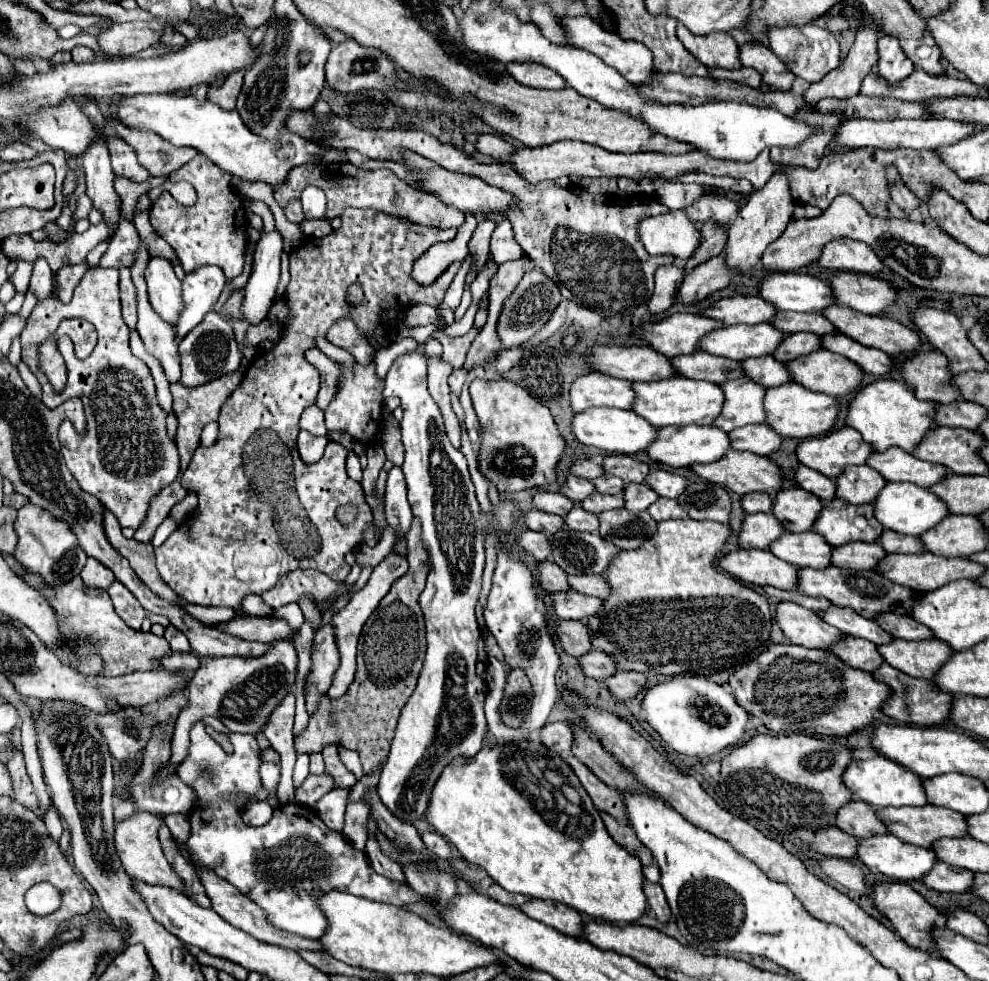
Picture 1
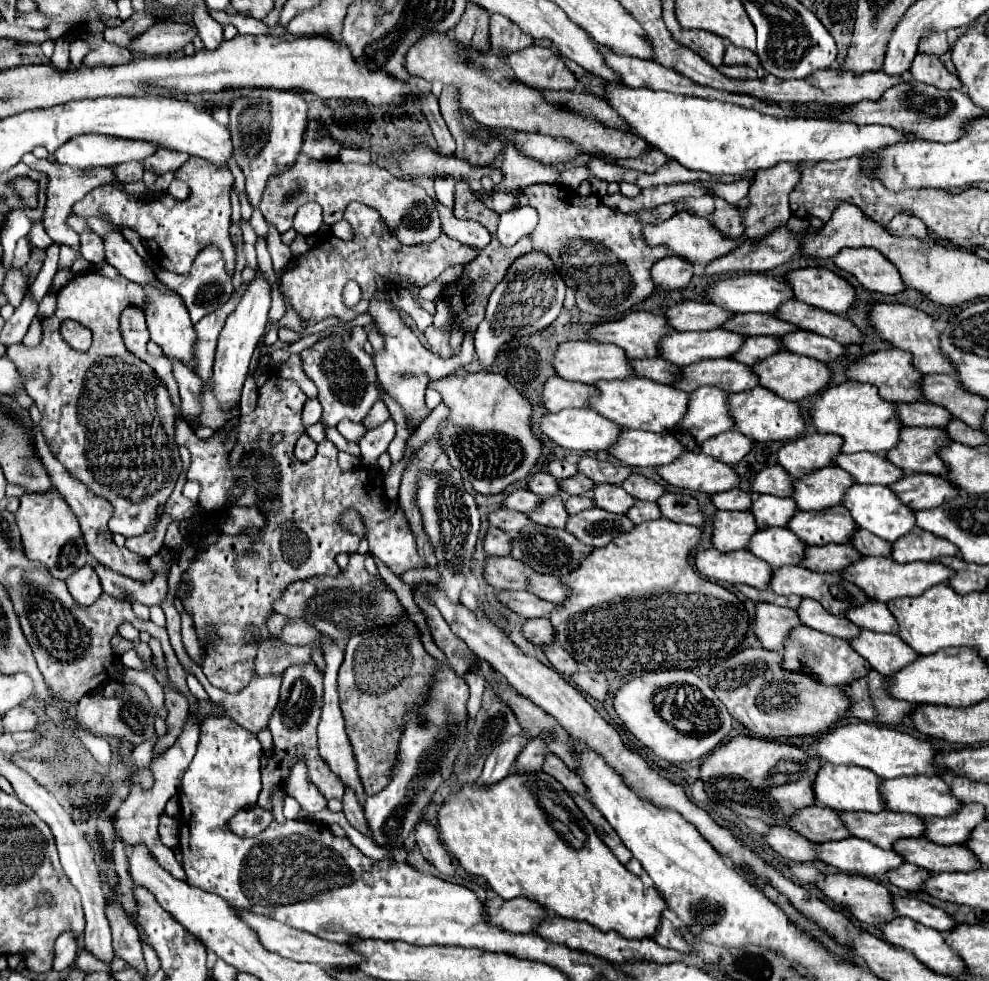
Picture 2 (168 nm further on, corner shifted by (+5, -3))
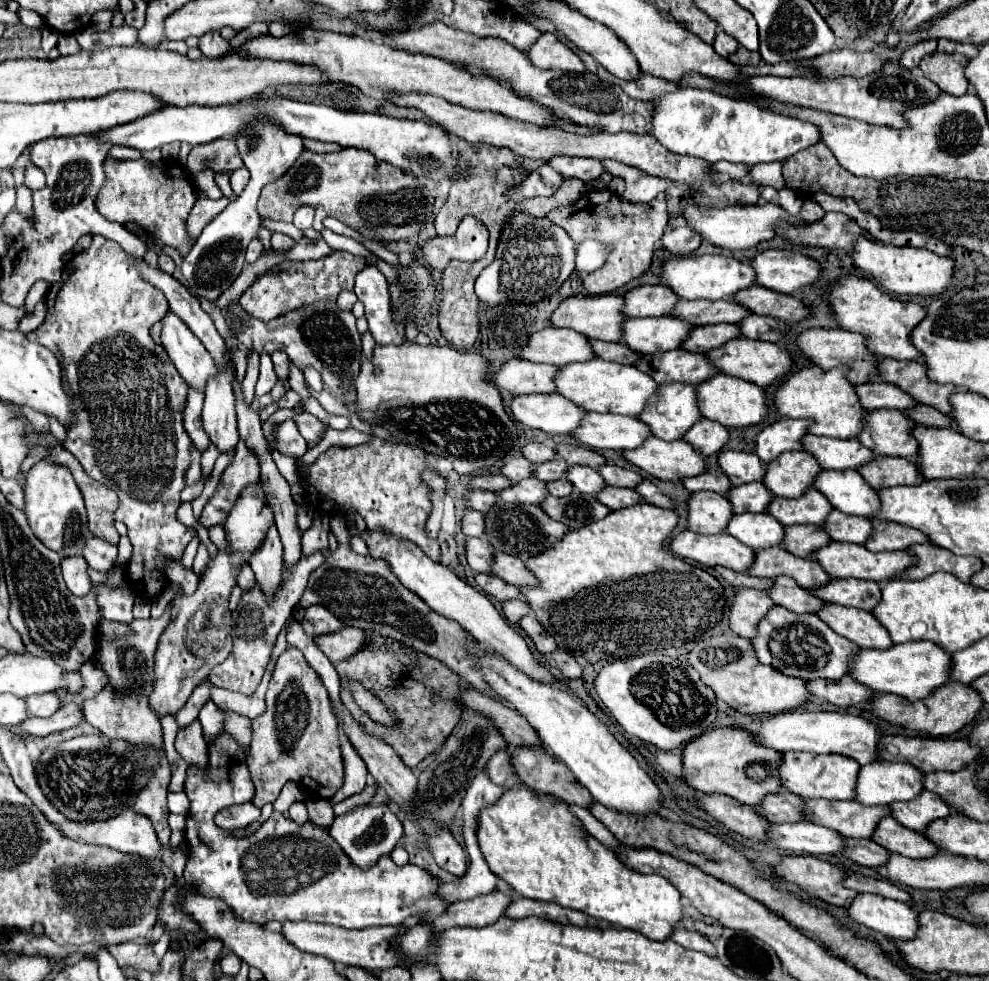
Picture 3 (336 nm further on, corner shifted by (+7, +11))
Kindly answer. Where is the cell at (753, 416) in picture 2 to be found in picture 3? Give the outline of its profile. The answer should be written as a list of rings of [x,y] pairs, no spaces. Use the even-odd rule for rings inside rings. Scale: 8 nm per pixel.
[[[718,374],[698,386],[698,406],[704,418],[716,420],[726,428],[754,426],[768,416],[768,402],[766,402],[764,388],[736,376],[726,376],[726,374]]]

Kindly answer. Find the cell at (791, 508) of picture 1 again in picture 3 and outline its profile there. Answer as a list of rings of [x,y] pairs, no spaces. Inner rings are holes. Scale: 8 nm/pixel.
[[[750,482],[744,486],[734,486],[728,492],[728,498],[732,500],[734,512],[766,512],[768,504],[772,502],[772,492],[764,488],[762,482]]]

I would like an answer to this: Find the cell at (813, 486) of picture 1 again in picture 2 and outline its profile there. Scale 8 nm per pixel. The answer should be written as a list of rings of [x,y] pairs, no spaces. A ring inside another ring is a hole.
[[[768,466],[760,470],[750,480],[752,494],[772,494],[772,496],[792,496],[792,478],[782,470],[782,466]]]

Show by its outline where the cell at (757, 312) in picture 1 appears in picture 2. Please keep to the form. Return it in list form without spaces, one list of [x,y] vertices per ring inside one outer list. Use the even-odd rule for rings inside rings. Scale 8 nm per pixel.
[[[682,300],[672,304],[666,312],[666,324],[676,332],[686,330],[714,330],[722,326],[732,314],[724,308],[706,304],[706,302],[694,302],[694,300]]]

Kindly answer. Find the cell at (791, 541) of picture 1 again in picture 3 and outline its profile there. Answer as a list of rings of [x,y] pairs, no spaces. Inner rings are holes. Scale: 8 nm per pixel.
[[[768,512],[738,514],[730,520],[726,532],[754,550],[782,546],[784,542],[784,526]]]

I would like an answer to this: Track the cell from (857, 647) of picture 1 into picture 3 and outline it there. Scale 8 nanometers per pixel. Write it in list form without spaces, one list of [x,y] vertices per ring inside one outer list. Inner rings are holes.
[[[782,606],[772,608],[772,612],[764,616],[758,628],[758,636],[754,638],[754,648],[762,664],[770,664],[788,676],[804,680],[840,680],[844,674],[848,674],[852,656],[860,652],[860,646],[832,632],[832,628],[824,624],[816,614],[796,614]]]

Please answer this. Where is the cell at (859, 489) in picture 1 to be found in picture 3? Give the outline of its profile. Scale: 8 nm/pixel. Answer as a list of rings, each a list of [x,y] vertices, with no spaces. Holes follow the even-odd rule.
[[[784,452],[776,460],[766,464],[764,484],[774,496],[800,498],[808,488],[814,486],[812,480],[820,474],[822,466],[816,456],[802,452]]]

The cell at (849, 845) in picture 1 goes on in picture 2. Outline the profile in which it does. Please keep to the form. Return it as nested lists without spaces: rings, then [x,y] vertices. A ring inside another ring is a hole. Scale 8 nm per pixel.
[[[770,826],[762,836],[766,844],[786,860],[794,862],[816,860],[814,844],[808,842],[804,836],[796,834],[794,830],[788,830],[786,826]]]

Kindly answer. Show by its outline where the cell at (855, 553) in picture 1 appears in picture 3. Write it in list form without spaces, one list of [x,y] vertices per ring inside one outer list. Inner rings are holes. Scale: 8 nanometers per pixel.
[[[788,526],[782,546],[798,558],[808,558],[830,542],[832,538],[820,526]]]

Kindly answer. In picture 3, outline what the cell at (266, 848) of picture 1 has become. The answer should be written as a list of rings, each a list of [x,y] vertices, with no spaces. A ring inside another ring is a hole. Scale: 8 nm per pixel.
[[[226,730],[220,732],[216,738],[212,738],[208,742],[208,764],[204,768],[198,768],[198,766],[188,766],[186,770],[186,796],[190,800],[190,810],[186,814],[186,832],[184,832],[184,840],[188,842],[188,862],[186,862],[186,868],[184,868],[184,880],[188,886],[196,888],[198,892],[202,892],[204,896],[220,896],[226,900],[226,904],[236,912],[236,916],[240,918],[246,918],[246,920],[256,920],[256,924],[268,924],[272,920],[308,920],[308,922],[324,922],[324,924],[336,924],[336,926],[342,926],[342,928],[348,928],[348,930],[362,930],[362,928],[370,928],[370,926],[400,926],[406,918],[420,918],[420,920],[426,920],[426,922],[434,922],[438,916],[442,916],[446,910],[448,910],[448,902],[438,894],[438,888],[440,888],[440,880],[436,876],[432,876],[428,870],[420,868],[420,866],[414,866],[414,864],[404,864],[404,866],[398,866],[398,864],[392,864],[392,858],[390,856],[380,856],[378,862],[370,868],[358,868],[346,854],[344,850],[340,848],[340,844],[330,836],[328,828],[324,826],[316,826],[314,822],[306,820],[304,824],[298,824],[290,818],[284,818],[280,812],[274,812],[256,832],[244,836],[244,838],[236,838],[232,830],[222,830],[220,826],[214,824],[214,816],[226,808],[226,806],[232,806],[232,804],[242,804],[246,800],[252,800],[252,794],[255,793],[254,782],[252,782],[252,776],[250,776],[250,770],[248,770],[248,762],[246,762],[246,756],[248,756],[250,748],[244,748],[238,744],[238,740],[228,734]]]

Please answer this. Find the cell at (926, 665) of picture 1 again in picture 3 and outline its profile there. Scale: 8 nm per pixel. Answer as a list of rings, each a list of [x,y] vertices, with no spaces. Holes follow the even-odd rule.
[[[826,604],[818,616],[828,626],[832,626],[834,632],[856,642],[860,648],[884,650],[884,648],[890,648],[894,644],[890,640],[890,634],[886,632],[886,628],[870,612],[864,612],[858,608]]]

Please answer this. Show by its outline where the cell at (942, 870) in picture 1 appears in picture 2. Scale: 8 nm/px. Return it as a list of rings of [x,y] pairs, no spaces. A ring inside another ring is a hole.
[[[904,862],[904,866],[898,866],[898,870],[892,870],[888,874],[888,880],[890,880],[890,884],[894,884],[902,890],[916,892],[926,882],[928,876],[930,876],[930,872],[926,872],[924,868]]]

